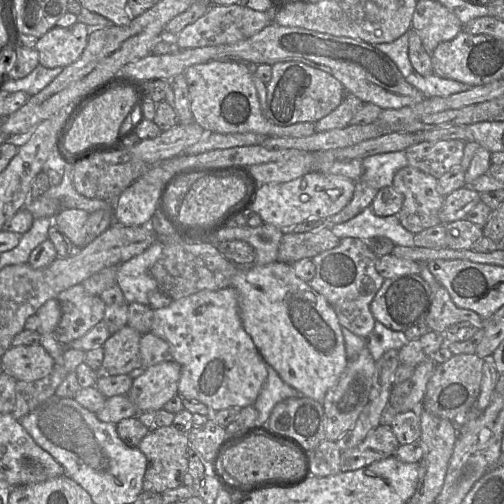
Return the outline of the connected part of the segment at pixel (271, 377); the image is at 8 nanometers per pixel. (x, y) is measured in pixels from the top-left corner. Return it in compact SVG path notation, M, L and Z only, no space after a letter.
M268 364L267 371L267 379L254 403L258 412L258 422L267 422L277 403L301 395L296 389L284 382L277 371Z

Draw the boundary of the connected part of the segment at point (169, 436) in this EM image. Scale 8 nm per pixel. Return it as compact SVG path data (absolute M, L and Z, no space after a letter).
M173 425L149 430L139 443L138 448L147 459L143 491L161 494L166 490L183 485L184 475L188 468L189 441L186 433L177 430Z

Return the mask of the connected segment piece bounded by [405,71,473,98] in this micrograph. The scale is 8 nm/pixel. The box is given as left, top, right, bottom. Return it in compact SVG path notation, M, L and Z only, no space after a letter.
M413 71L405 80L419 90L425 98L448 97L473 87L456 80L441 78L433 73L428 76L422 76L416 71Z

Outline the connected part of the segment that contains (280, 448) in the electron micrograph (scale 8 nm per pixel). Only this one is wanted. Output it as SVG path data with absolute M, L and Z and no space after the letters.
M264 435L253 436L228 449L221 457L222 468L237 479L239 485L253 485L267 479L300 479L306 468L304 455L294 446Z

